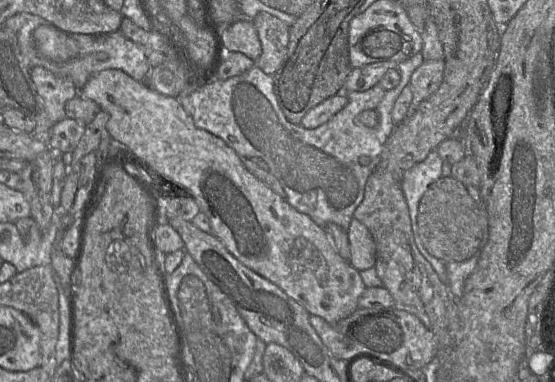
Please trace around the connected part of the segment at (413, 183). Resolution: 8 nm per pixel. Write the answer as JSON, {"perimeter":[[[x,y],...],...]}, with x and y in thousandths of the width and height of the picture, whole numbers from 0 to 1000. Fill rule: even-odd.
{"perimeter":[[[780,390],[762,421],[726,453],[723,497],[735,539],[744,620],[751,649],[766,649],[751,589],[755,529],[771,487],[796,463],[796,429],[798,419],[791,408],[787,390]]]}

